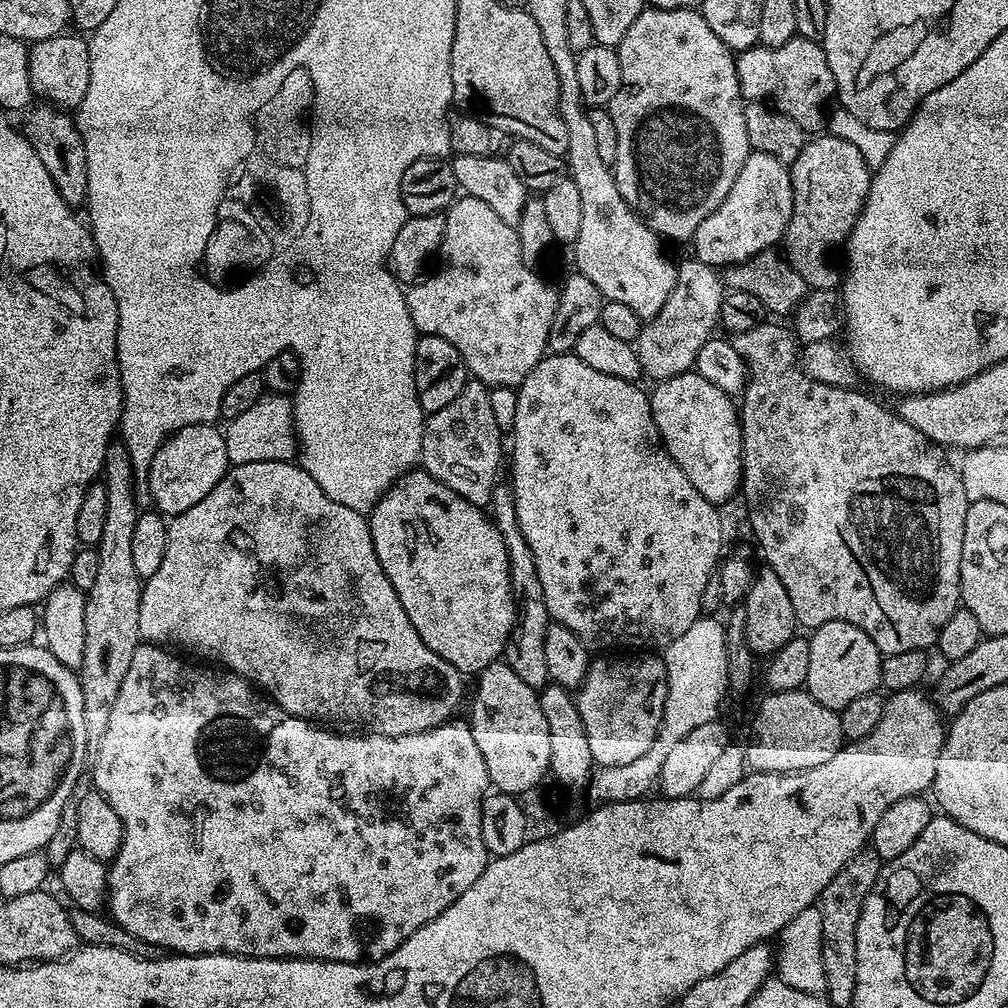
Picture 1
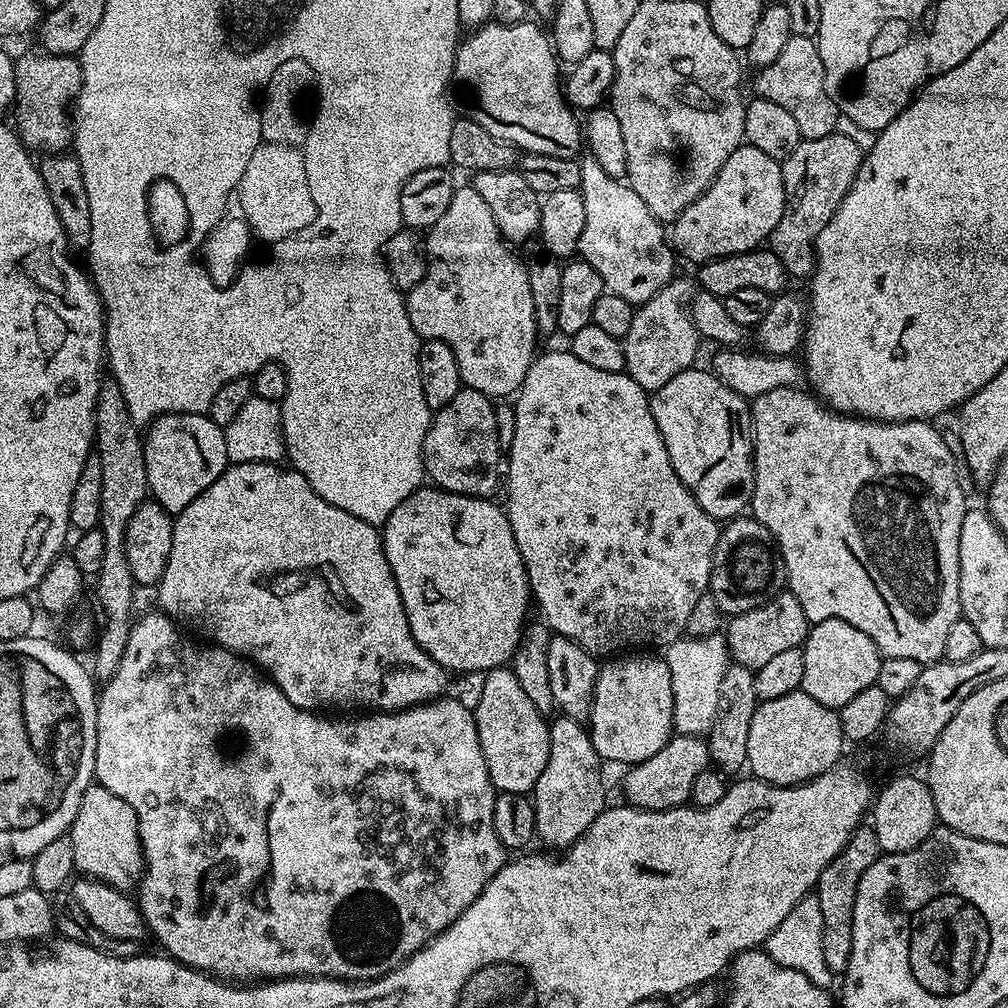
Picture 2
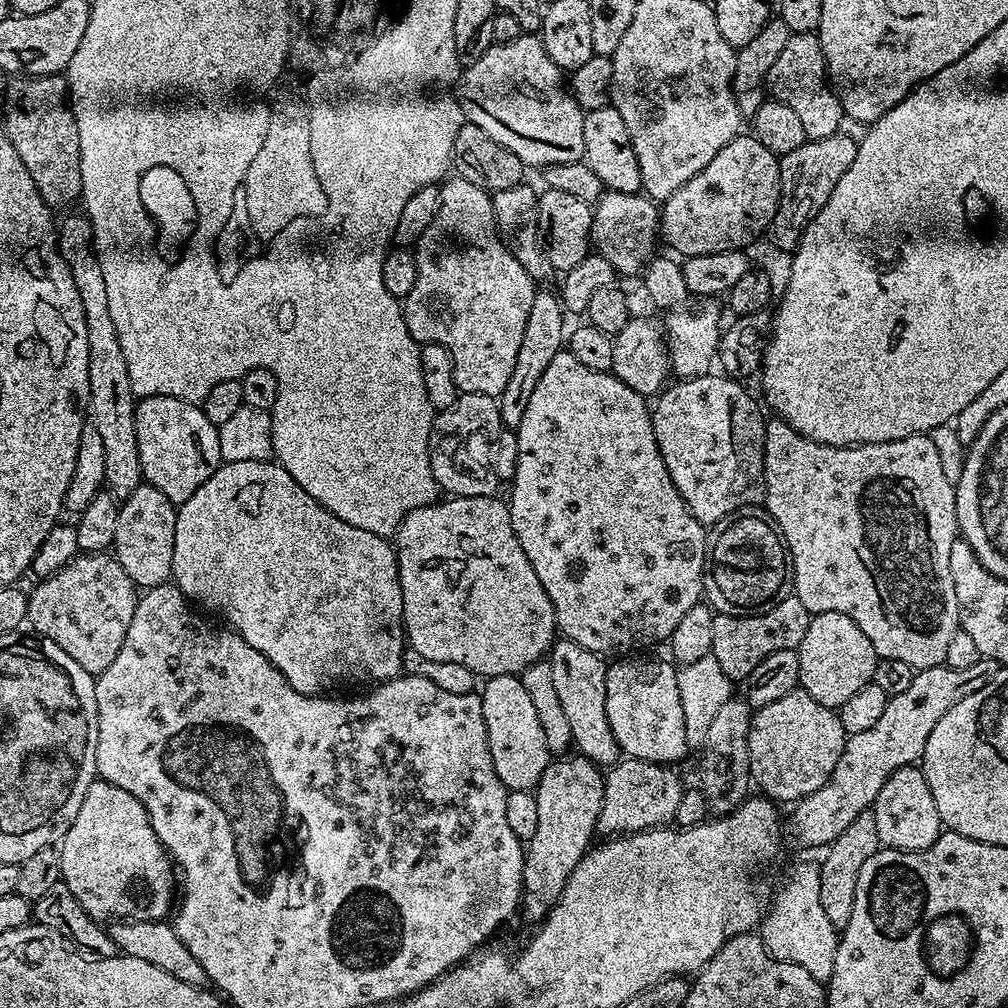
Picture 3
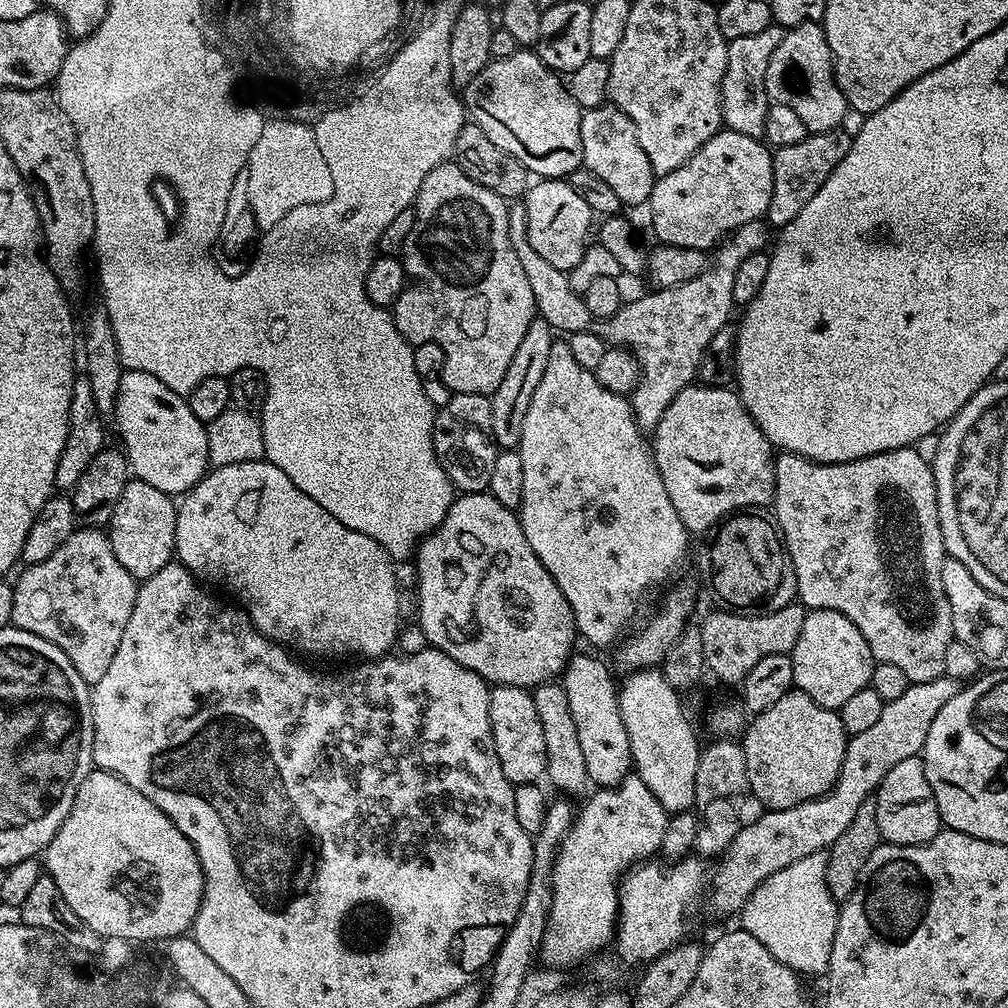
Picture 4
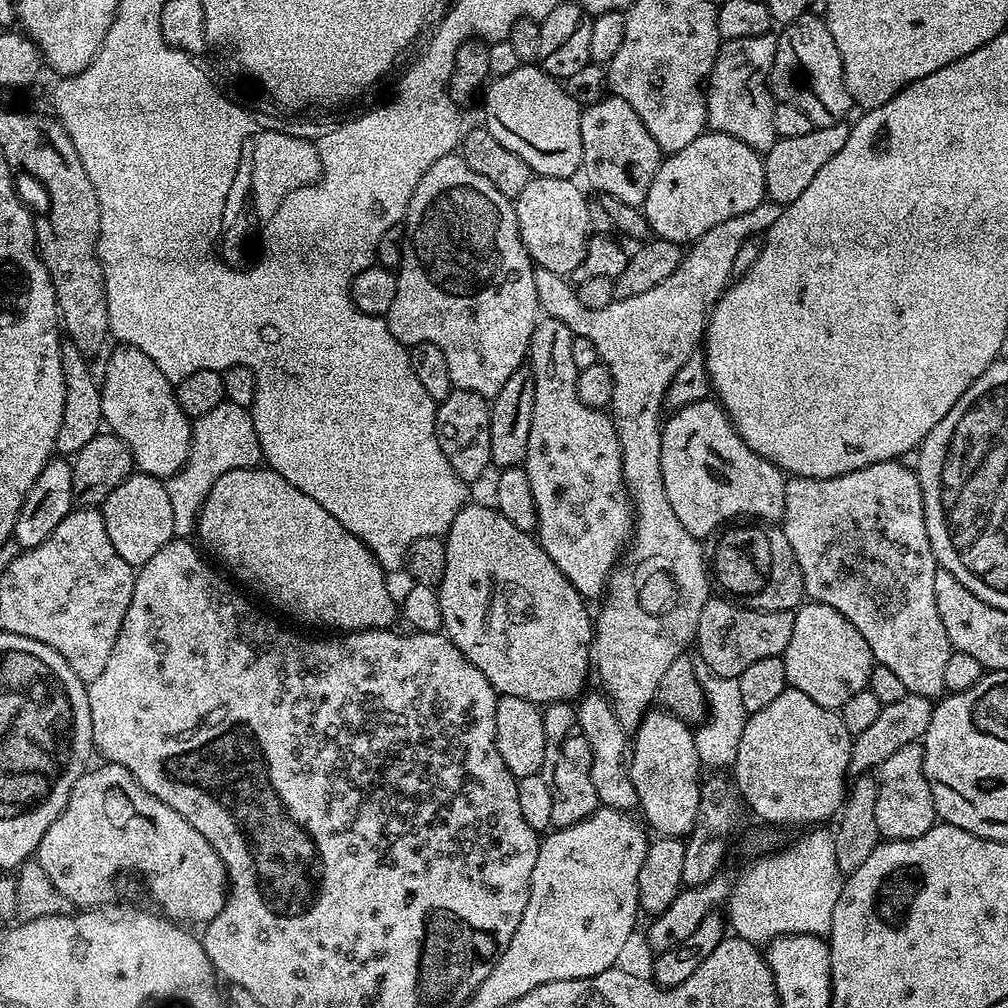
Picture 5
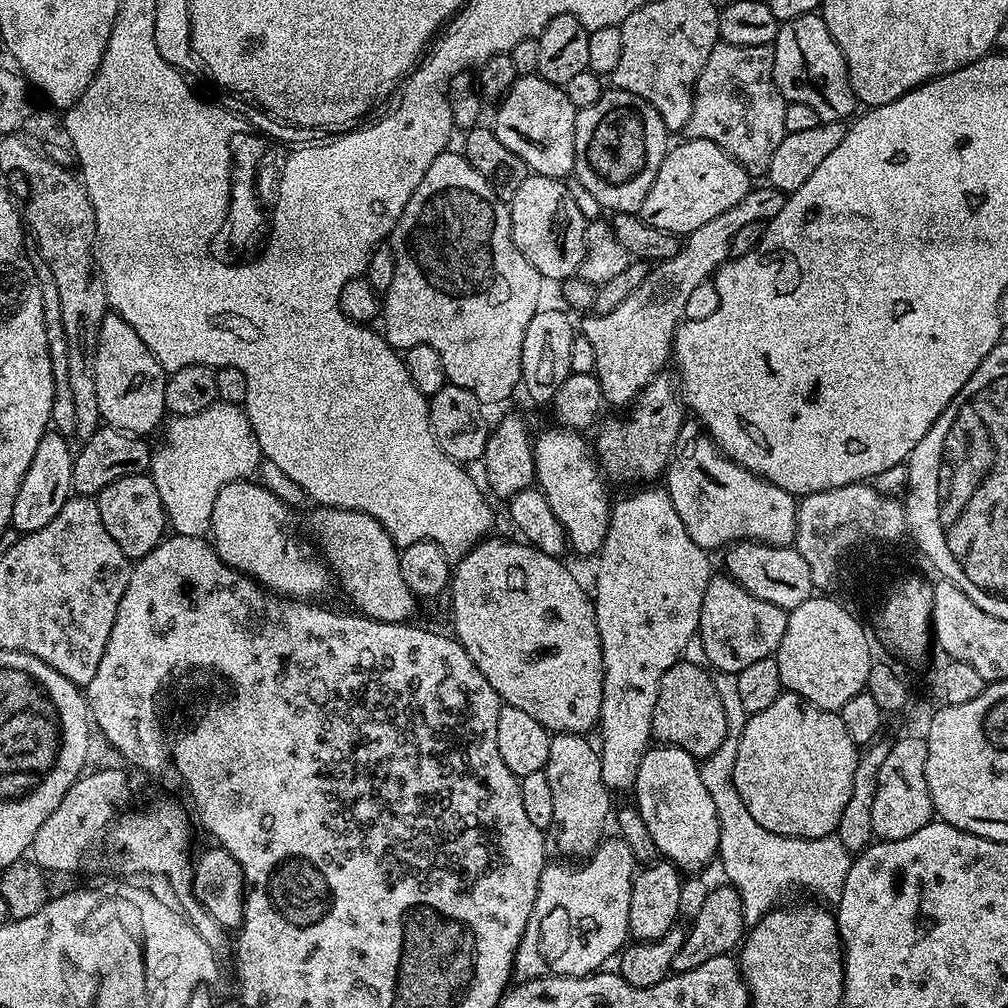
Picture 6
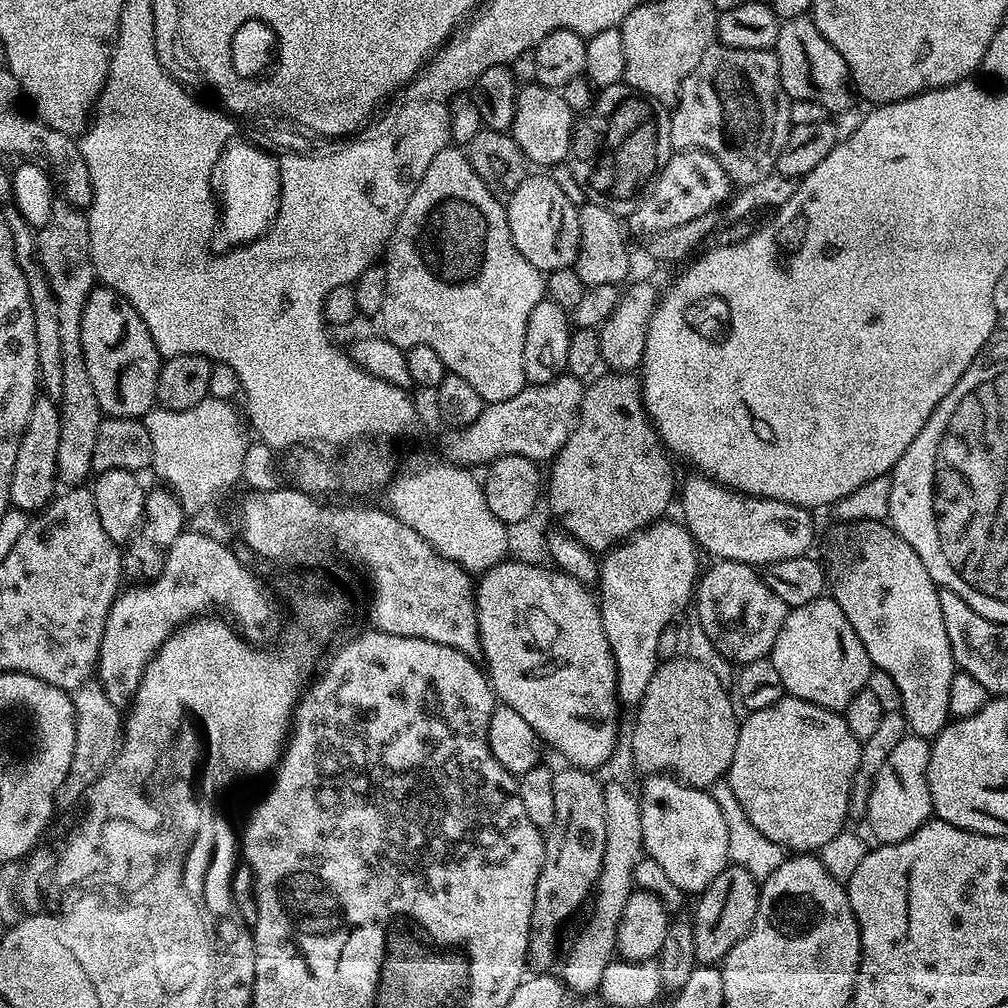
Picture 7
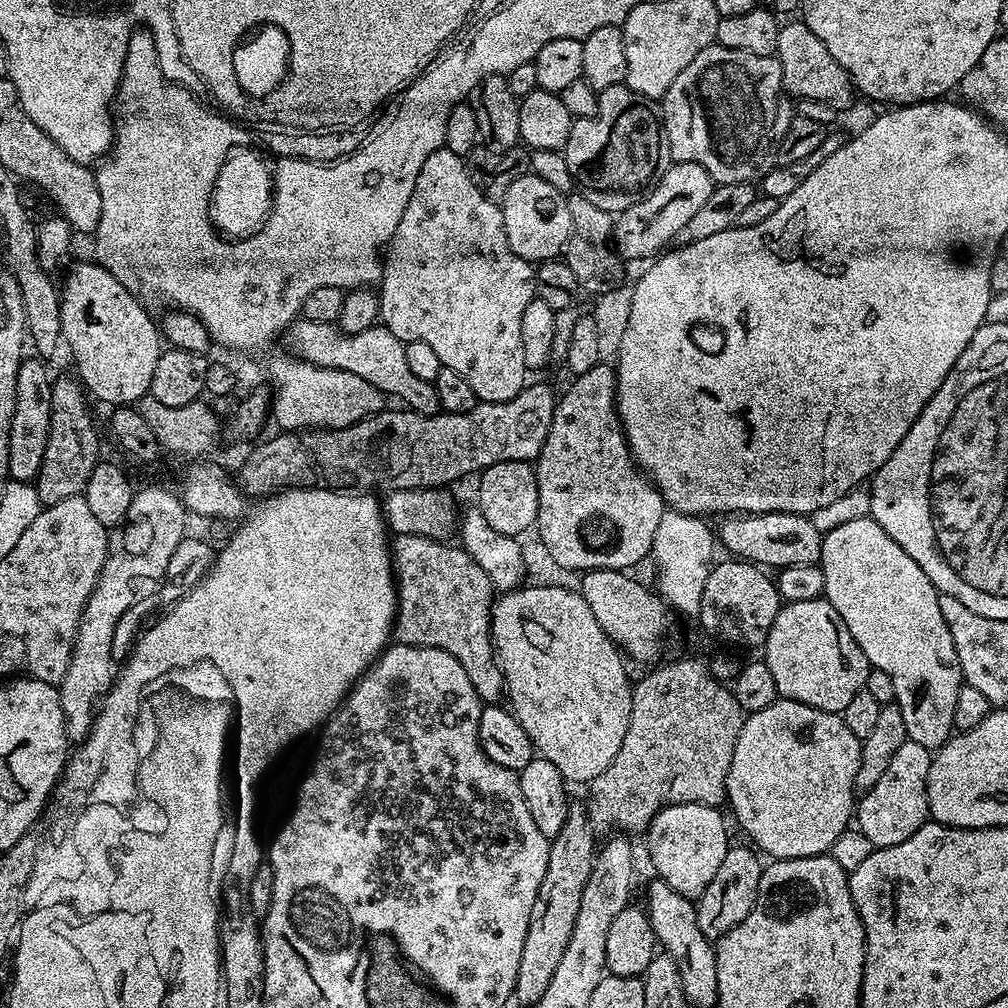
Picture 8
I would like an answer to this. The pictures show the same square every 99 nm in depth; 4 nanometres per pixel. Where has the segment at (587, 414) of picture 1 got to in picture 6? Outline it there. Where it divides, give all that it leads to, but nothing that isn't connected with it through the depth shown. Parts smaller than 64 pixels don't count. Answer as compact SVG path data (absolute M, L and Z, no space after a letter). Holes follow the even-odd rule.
M544 306L534 314L534 318L530 318L530 326L526 326L526 338L522 338L520 379L529 398L540 404L547 405L553 400L562 382L573 373L570 366L570 342L574 335L574 320L572 324L571 318L563 307ZM559 426L551 427L546 429L540 437L537 435L534 440L532 453L536 459L535 483L543 492L546 502L550 502L550 510L554 510L554 518L558 518L558 522L562 522L562 530L568 539L568 548L576 551L580 556L592 558L599 553L608 529L610 499L608 500L608 488L604 485L605 477L602 475L602 469L594 455L593 445L589 441L587 444L580 437L583 435L579 431Z

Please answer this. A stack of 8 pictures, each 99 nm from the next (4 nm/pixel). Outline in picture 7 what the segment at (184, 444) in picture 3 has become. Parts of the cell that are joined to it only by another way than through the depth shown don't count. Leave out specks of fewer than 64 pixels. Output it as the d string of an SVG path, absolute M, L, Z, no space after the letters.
M97 286L86 298L86 306L82 310L82 354L86 354L86 370L90 370L90 382L94 382L94 394L98 394L98 406L104 416L118 418L141 419L156 404L158 390L158 374L162 357L156 349L154 338L150 338L150 330L146 322L113 288Z

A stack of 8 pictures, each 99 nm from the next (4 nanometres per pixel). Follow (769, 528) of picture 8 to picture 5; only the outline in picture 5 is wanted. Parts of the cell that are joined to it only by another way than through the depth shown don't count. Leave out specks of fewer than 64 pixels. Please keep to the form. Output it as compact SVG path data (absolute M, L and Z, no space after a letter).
M712 398L699 400L685 408L675 409L669 416L672 417L669 420L667 417L660 429L662 482L666 486L666 498L670 498L670 506L678 522L682 522L682 526L686 526L692 536L705 538L712 531L715 533L721 526L732 522L727 520L732 520L735 516L755 518L760 522L783 521L786 506L785 473L754 450L750 450L746 442L742 442L738 430L719 402Z

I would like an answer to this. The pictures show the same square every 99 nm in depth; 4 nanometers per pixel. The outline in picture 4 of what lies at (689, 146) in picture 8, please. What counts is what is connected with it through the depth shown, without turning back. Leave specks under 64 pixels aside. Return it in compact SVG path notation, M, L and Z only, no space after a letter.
M774 22L758 34L728 41L726 74L720 87L720 115L727 131L763 137L766 110L770 103L766 90L766 66L770 66L770 54L778 50L778 42L782 42L784 34L785 29Z

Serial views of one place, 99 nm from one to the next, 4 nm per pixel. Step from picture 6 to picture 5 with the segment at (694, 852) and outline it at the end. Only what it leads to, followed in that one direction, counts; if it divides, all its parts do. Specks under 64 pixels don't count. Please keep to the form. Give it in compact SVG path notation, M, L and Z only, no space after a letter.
M650 710L644 715L644 721L636 728L632 740L632 781L634 790L640 799L639 811L644 811L643 819L653 833L660 836L687 837L696 826L700 813L700 788L702 783L702 765L696 749L693 729L683 720L679 720L667 710Z

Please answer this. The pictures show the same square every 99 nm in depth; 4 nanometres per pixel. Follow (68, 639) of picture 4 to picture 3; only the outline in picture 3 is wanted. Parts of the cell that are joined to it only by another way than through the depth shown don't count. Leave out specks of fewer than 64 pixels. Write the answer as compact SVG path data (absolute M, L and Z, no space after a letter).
M86 552L37 584L40 585L33 592L27 593L27 623L32 624L31 631L62 646L62 650L92 677L99 676L110 662L114 662L118 650L122 650L130 618L134 618L138 589L130 574L122 570L115 555Z

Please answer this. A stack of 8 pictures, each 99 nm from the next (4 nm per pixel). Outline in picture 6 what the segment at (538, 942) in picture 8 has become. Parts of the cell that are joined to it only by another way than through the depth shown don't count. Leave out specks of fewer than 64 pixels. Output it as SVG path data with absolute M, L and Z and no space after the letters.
M557 732L550 739L550 754L543 772L554 797L554 818L550 818L550 826L546 829L546 848L556 858L591 856L605 839L604 827L610 824L614 812L613 797L606 782L602 782L600 753L588 739L579 732Z

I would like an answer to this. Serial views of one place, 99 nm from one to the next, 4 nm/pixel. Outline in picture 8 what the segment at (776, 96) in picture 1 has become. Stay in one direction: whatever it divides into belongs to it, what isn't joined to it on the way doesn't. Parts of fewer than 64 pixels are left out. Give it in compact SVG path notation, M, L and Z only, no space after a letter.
M803 22L781 23L775 57L782 66L784 90L789 97L826 102L837 110L844 110L851 106L854 85L848 77L848 72L842 70L838 62L834 62L830 50L826 50L826 46L818 42L818 38Z

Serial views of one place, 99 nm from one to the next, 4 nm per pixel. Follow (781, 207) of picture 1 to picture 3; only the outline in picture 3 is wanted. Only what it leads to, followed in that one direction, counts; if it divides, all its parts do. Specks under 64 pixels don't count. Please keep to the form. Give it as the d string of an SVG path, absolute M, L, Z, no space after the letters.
M741 134L735 136L726 146L722 146L722 150L718 150L718 154L714 154L714 158L703 168L698 170L698 174L694 174L694 178L690 178L690 182L686 182L684 186L678 190L674 190L674 194L670 194L668 200L663 201L662 207L659 209L660 227L659 235L673 248L673 253L681 252L681 257L697 256L698 254L718 254L722 250L744 250L759 238L760 232L767 233L772 227L772 219L778 210L778 202L780 201L780 161L770 150L766 150L766 146L762 146L762 142L758 142L756 137L751 134Z

